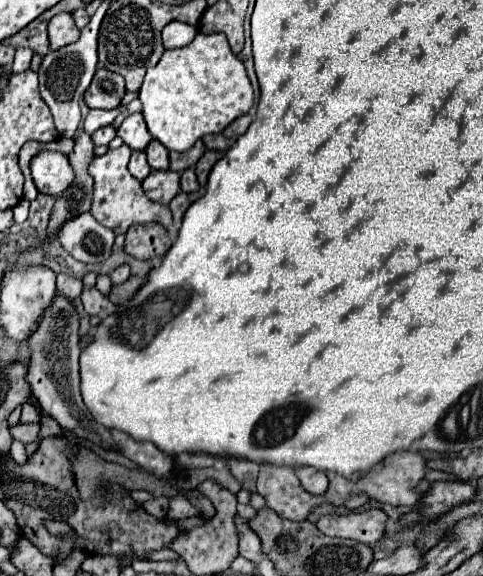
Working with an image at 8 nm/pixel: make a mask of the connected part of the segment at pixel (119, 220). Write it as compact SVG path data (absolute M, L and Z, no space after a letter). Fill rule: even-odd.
M122 144L116 150L108 150L104 156L98 156L90 162L90 174L94 178L94 200L92 200L92 216L102 226L110 228L114 234L126 234L126 230L134 224L148 224L148 222L160 222L172 240L176 240L178 230L172 224L172 214L168 206L150 202L142 190L142 182L138 182L128 171L128 163L132 150Z

